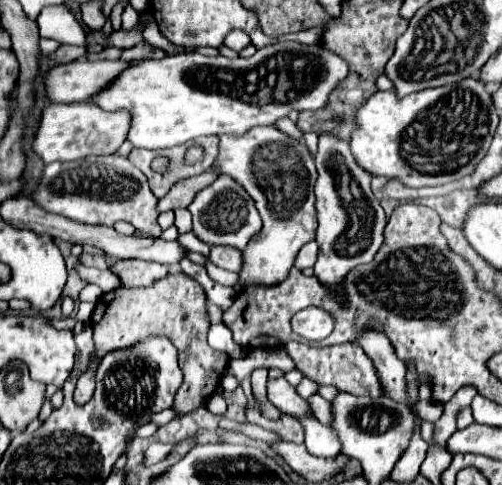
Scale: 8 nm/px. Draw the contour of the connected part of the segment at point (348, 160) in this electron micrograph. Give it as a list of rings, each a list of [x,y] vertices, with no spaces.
[[[324,132],[318,136],[316,152],[318,180],[314,186],[316,192],[316,210],[318,210],[318,260],[314,264],[314,276],[330,290],[338,292],[342,278],[358,264],[368,264],[384,240],[386,214],[380,202],[370,190],[370,174],[358,168],[354,156],[350,154],[348,142],[342,138]]]

